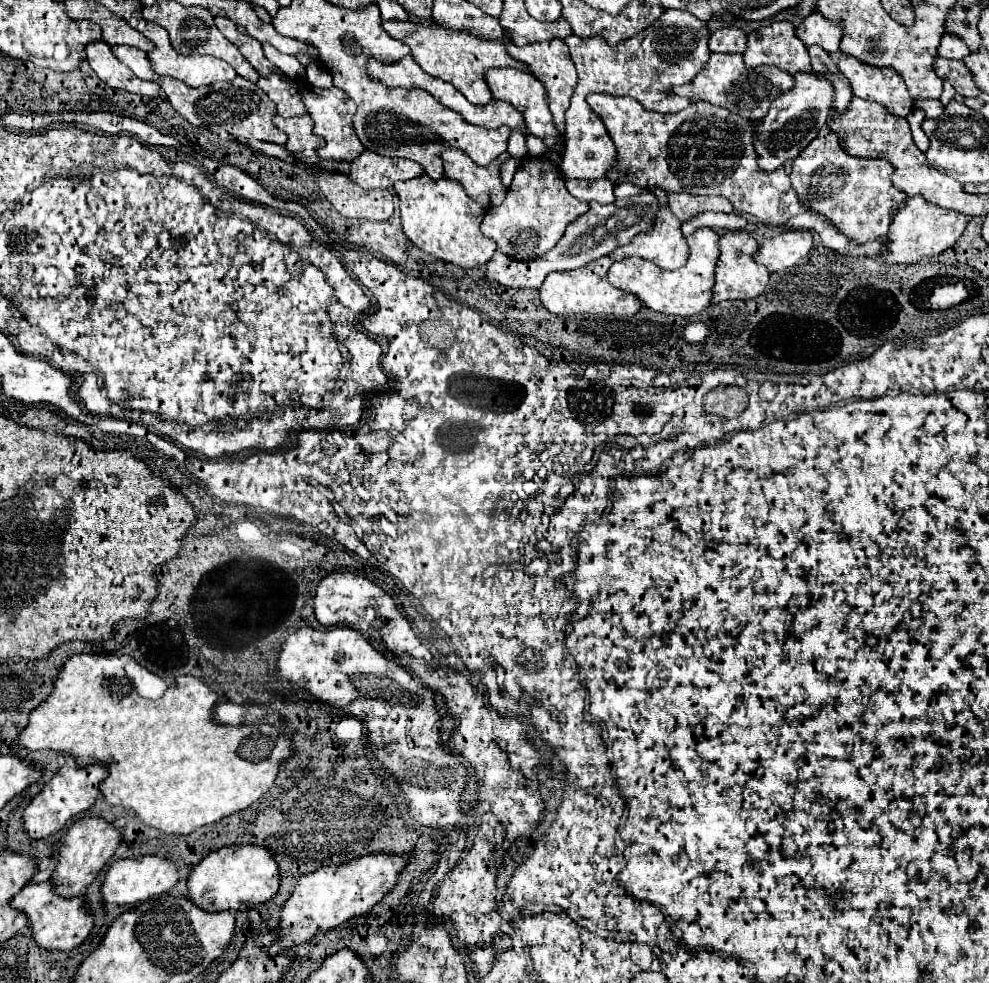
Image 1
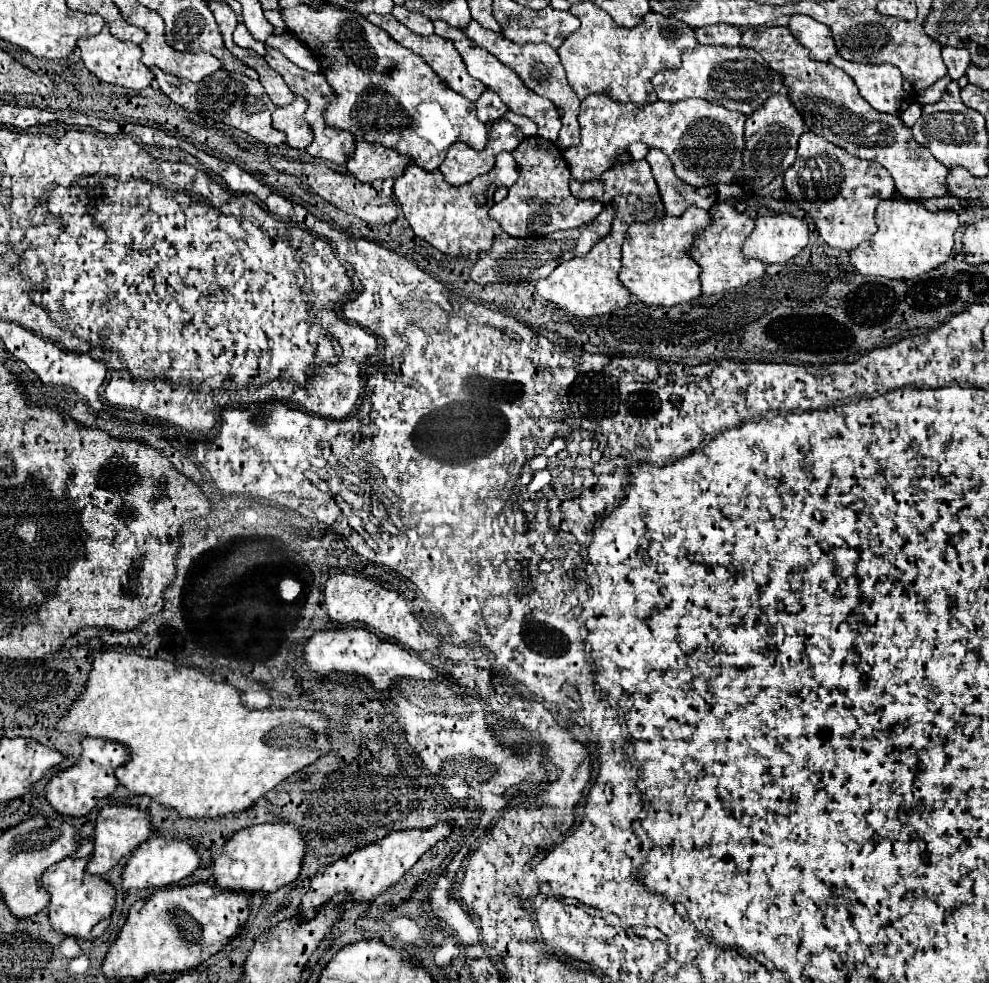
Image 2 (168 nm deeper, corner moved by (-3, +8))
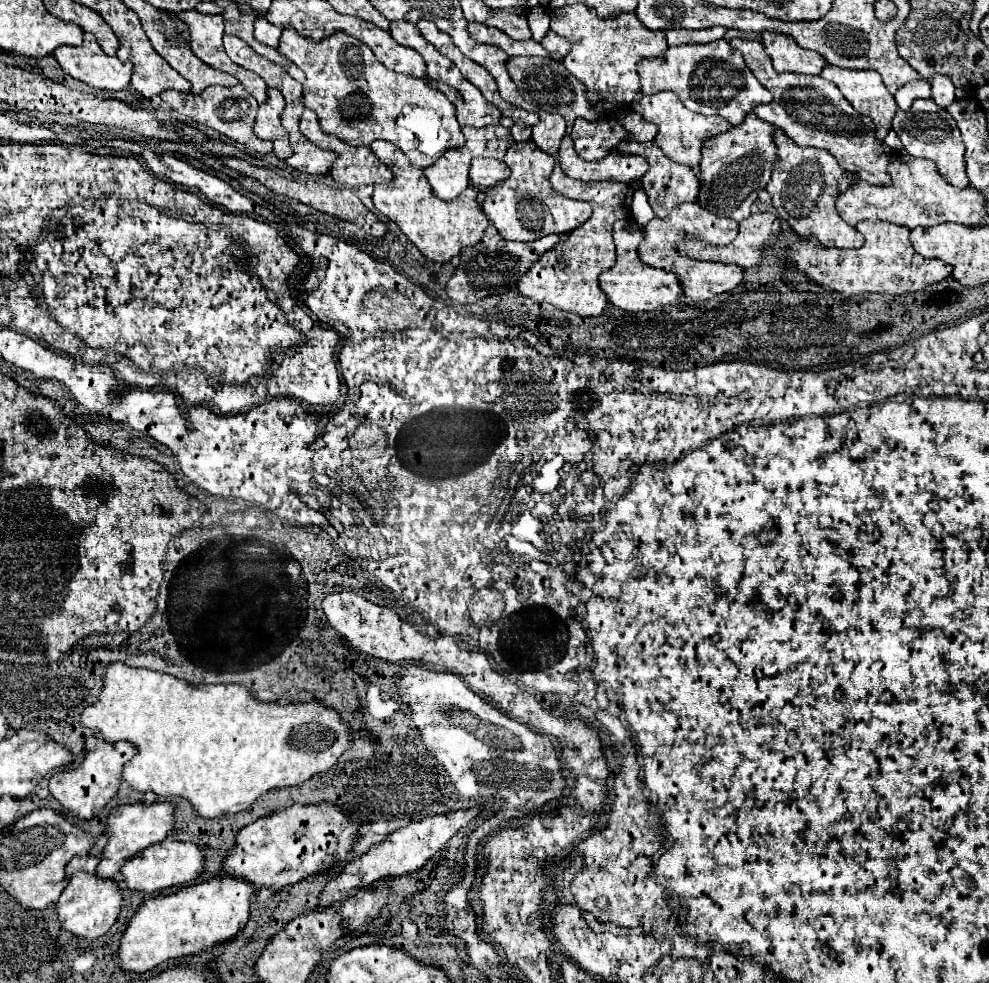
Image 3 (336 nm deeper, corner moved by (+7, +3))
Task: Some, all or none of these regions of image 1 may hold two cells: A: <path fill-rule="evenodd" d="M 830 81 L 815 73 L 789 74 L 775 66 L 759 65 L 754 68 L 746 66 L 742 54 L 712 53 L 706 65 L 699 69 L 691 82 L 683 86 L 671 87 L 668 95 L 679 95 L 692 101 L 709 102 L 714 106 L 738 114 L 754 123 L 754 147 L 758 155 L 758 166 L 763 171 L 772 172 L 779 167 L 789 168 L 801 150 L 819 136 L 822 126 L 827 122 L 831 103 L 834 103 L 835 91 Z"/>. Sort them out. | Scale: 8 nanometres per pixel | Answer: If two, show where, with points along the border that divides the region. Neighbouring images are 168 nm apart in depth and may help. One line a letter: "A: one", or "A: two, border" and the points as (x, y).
A: two, border (793, 75), (792, 86), (770, 104), (762, 117), (753, 122)

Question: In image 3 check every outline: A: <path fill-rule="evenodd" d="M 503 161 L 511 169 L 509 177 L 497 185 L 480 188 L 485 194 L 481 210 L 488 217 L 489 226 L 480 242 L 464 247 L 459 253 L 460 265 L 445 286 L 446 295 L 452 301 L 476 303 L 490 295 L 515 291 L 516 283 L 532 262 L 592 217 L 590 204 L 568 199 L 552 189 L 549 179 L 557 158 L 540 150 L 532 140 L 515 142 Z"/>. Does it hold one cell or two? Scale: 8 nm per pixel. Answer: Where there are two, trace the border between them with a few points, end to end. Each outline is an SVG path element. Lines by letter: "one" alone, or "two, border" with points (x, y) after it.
A: two, border (489, 222), (497, 233), (506, 240), (527, 241), (553, 233), (566, 234)

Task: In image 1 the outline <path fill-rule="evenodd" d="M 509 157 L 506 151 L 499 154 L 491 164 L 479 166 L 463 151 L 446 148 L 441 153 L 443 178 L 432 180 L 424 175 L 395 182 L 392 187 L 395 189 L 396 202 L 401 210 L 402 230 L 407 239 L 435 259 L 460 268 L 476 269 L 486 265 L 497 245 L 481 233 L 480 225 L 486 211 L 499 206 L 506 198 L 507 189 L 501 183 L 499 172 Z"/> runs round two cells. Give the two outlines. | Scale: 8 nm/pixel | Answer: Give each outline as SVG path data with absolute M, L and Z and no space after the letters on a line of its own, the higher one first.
M446 148L441 153L444 177L459 182L468 198L486 210L499 206L506 198L507 189L501 183L499 172L509 157L506 151L491 164L479 166L457 148Z
M424 175L395 182L392 187L401 210L402 230L407 239L421 251L464 269L486 265L495 253L496 243L485 237L480 229L487 210L468 198L459 182L447 177L432 180Z

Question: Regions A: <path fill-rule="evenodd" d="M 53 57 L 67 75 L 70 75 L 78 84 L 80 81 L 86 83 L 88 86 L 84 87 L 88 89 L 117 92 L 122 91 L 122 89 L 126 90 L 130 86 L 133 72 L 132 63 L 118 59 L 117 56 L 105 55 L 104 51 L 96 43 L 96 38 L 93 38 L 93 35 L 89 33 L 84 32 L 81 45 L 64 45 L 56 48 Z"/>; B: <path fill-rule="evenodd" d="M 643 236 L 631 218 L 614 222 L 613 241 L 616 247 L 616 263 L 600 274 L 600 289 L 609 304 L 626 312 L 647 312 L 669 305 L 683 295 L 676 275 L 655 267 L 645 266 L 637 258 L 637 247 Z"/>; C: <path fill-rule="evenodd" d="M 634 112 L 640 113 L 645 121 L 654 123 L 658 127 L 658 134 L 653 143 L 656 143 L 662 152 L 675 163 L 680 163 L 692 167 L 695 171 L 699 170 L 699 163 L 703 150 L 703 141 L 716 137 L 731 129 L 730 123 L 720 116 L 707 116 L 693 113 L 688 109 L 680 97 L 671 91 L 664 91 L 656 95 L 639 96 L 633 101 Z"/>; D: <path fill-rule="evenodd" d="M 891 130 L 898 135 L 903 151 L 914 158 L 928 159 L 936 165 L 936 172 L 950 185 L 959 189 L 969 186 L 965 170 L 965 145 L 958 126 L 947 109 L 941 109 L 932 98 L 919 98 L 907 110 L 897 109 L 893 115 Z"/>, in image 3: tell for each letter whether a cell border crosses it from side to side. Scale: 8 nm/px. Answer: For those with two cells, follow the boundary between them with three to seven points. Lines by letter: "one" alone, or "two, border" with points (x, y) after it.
A: one
B: one
C: one
D: one

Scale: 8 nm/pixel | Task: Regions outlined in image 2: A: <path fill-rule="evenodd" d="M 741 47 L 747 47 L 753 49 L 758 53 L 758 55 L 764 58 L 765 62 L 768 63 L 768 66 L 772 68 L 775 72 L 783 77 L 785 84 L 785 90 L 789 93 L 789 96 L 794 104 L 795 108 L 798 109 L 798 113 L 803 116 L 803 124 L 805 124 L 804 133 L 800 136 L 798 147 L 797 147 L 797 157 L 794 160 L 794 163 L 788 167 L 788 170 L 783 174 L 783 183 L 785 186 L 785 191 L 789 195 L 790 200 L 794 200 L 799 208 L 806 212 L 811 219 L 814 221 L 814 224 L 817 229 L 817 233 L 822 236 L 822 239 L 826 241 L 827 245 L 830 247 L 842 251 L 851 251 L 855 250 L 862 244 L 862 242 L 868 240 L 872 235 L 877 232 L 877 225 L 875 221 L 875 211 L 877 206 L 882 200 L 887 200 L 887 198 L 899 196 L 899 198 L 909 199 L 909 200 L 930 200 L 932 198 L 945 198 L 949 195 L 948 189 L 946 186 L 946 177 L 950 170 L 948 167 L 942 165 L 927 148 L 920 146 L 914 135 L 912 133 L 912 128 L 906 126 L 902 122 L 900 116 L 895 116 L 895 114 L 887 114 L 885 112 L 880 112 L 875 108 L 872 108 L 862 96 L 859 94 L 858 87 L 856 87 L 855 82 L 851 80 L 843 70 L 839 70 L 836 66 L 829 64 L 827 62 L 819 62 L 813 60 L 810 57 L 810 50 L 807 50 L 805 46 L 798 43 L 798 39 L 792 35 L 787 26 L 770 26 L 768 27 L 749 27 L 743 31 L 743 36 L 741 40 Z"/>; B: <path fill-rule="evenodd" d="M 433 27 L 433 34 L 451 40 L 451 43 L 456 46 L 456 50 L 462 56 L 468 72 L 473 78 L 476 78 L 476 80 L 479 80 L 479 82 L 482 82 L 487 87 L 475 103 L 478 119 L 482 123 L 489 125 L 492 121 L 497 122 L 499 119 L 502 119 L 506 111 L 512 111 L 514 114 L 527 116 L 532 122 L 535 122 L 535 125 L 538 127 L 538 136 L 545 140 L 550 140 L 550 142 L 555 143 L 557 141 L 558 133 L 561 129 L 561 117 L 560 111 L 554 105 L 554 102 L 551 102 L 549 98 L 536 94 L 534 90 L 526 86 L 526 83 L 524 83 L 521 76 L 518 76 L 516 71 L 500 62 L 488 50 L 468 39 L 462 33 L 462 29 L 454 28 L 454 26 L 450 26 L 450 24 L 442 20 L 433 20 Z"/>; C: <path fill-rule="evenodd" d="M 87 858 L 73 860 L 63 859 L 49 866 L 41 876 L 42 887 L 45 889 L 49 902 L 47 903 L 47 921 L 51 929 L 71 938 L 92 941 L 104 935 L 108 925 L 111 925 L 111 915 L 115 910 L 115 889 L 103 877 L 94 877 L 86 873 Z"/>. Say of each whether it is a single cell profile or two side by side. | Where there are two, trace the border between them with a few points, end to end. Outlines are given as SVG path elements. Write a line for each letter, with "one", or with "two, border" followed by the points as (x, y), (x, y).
A: two, border (806, 130), (841, 146), (856, 157), (877, 161), (893, 180), (896, 195)
B: two, border (487, 89), (491, 89), (509, 110)
C: one

